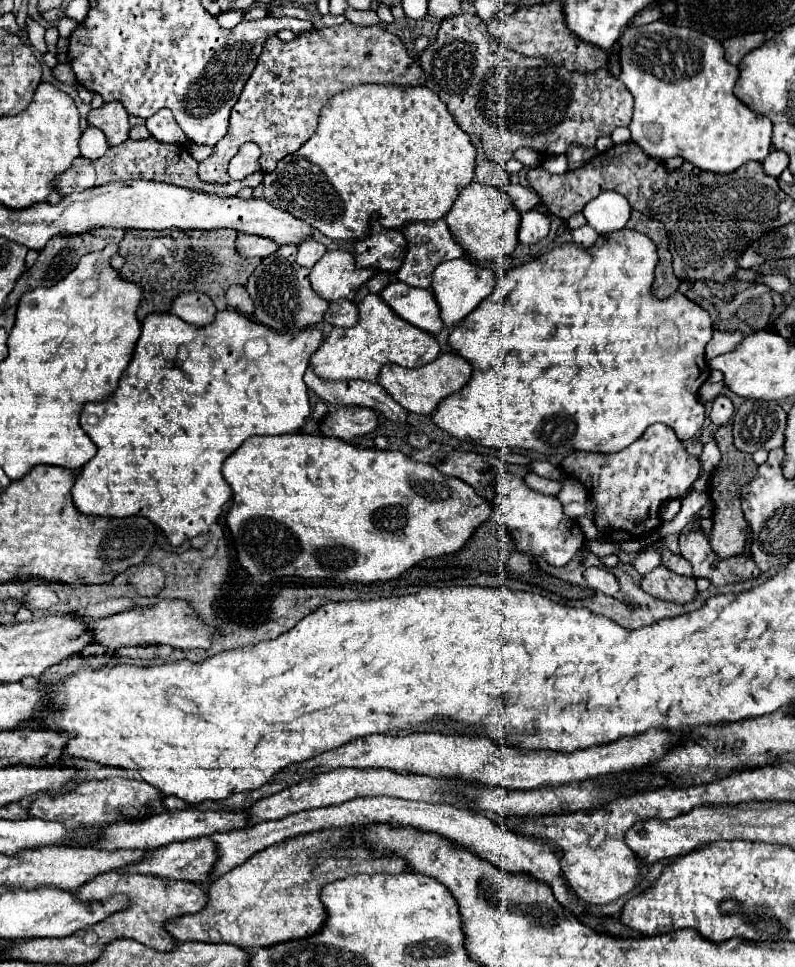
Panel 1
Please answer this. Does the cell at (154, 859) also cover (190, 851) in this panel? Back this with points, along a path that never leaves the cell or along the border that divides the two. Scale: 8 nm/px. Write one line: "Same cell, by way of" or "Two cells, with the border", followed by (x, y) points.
Same cell, by way of (182, 853)

